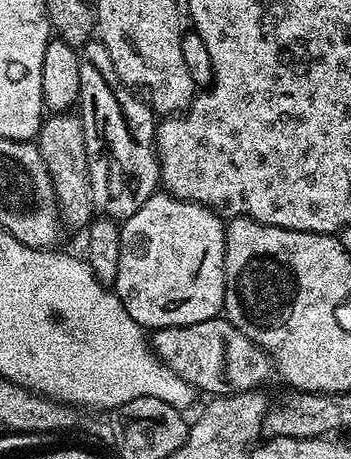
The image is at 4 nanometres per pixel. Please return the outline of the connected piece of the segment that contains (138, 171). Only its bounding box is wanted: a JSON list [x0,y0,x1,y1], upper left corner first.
[79,41,161,221]

